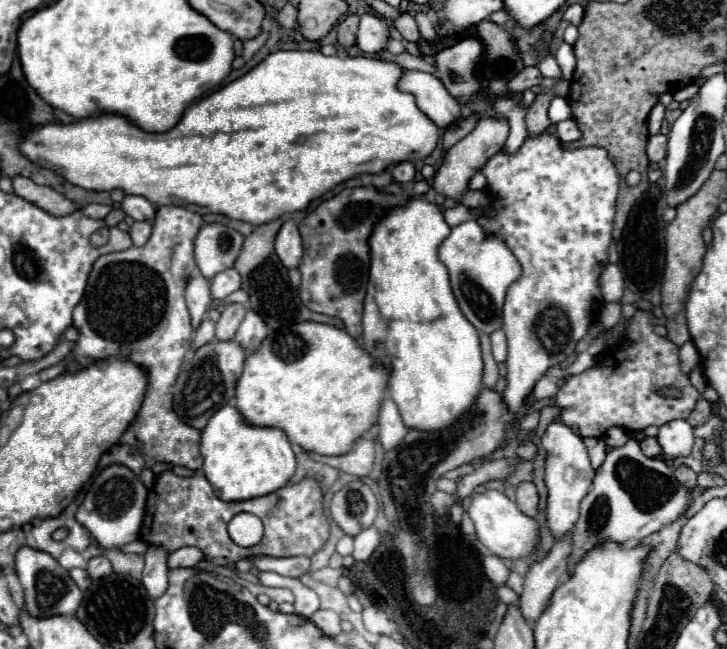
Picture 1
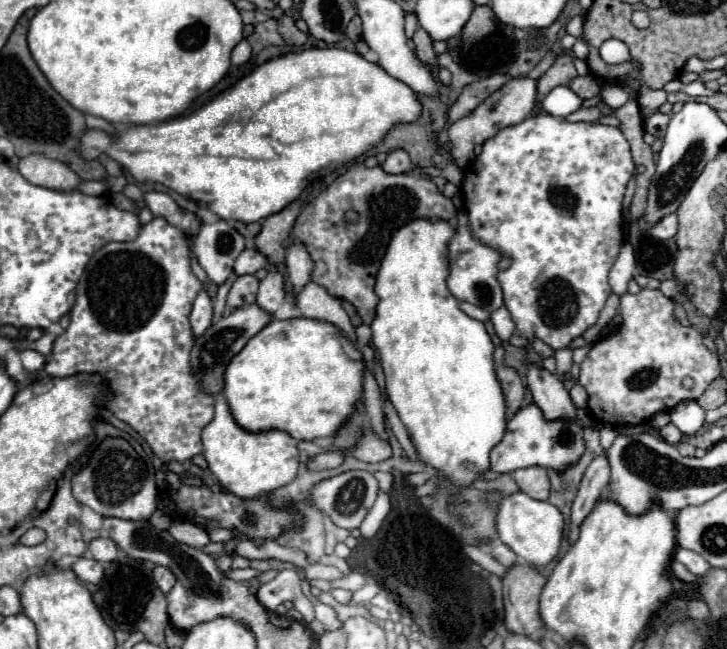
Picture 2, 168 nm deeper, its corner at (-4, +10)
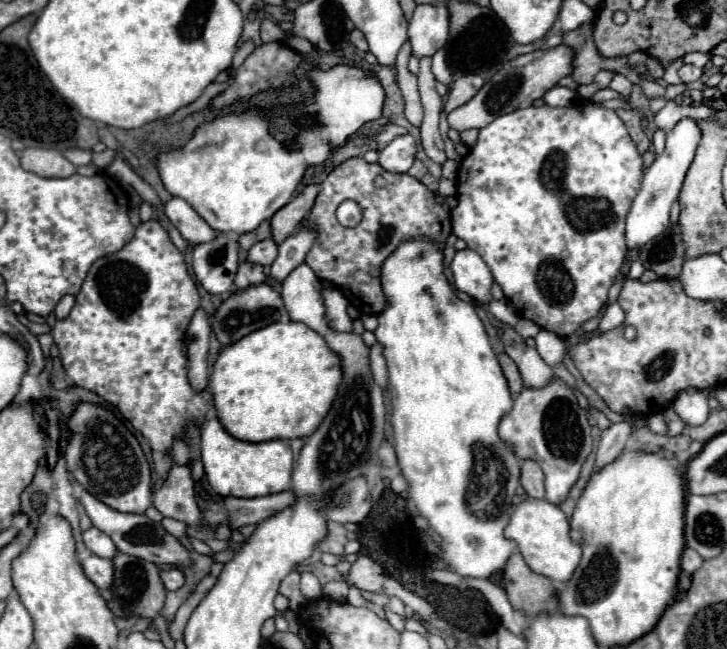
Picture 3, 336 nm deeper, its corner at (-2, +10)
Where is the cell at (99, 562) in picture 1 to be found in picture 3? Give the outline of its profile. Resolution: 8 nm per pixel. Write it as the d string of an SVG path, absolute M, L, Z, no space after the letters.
M91 526L89 530L83 532L83 542L93 554L97 554L101 558L113 558L117 554L117 548L115 548L113 540L105 532L97 530L95 526Z

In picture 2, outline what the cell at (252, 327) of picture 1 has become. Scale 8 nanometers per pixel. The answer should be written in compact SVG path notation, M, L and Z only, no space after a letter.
M269 272L261 282L259 282L259 292L257 292L257 300L255 304L267 312L267 314L275 314L279 310L279 306L285 300L285 292L283 292L283 276L279 276L279 272Z

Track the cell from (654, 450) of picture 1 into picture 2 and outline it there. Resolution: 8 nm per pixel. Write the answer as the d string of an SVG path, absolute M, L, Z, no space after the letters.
M667 424L665 428L661 428L659 434L661 434L661 438L663 438L665 442L669 442L669 444L679 444L679 442L681 442L681 440L679 440L679 430L677 430L673 424Z

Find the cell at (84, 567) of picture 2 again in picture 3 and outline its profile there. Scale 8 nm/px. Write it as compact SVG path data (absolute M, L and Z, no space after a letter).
M89 556L83 562L83 570L87 578L101 590L111 588L113 584L113 560L109 558L99 558L99 556Z

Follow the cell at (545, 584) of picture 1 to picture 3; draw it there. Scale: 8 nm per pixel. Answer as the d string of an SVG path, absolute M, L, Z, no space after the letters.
M611 422L609 428L601 432L599 448L597 448L597 468L603 468L605 464L613 462L627 446L627 436L631 436L631 424L629 422Z

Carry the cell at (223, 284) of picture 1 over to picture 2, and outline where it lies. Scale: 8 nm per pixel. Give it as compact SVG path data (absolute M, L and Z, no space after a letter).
M245 248L239 258L235 260L233 264L233 272L237 276L243 276L243 274L255 274L257 270L265 268L267 266L267 260L263 260L263 256L259 256L259 252L255 252L253 248Z

